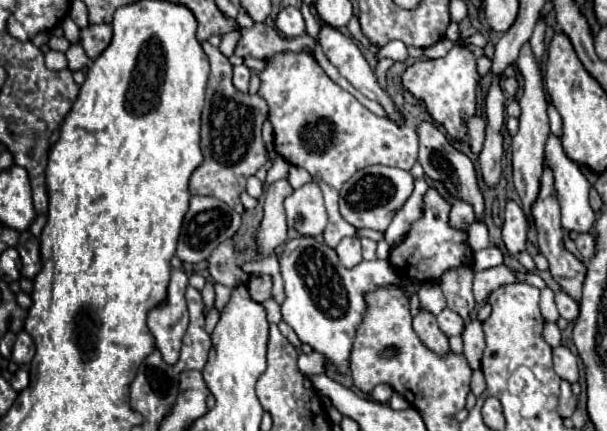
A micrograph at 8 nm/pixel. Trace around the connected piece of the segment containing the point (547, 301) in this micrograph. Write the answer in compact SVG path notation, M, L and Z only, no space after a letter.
M549 288L541 290L541 314L547 322L557 322L559 320L559 312L553 300L553 292Z

